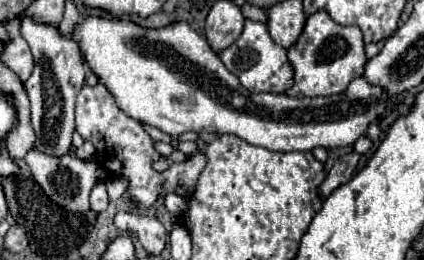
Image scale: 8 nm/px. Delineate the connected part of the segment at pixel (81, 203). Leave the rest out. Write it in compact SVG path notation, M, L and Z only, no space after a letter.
M31 149L25 155L25 163L31 169L31 175L35 177L35 181L41 185L45 195L55 205L59 205L61 209L75 213L75 215L85 215L89 211L89 195L91 195L93 183L97 181L97 169L95 169L93 161L83 161L73 155L53 157L53 155L47 155L39 149Z

